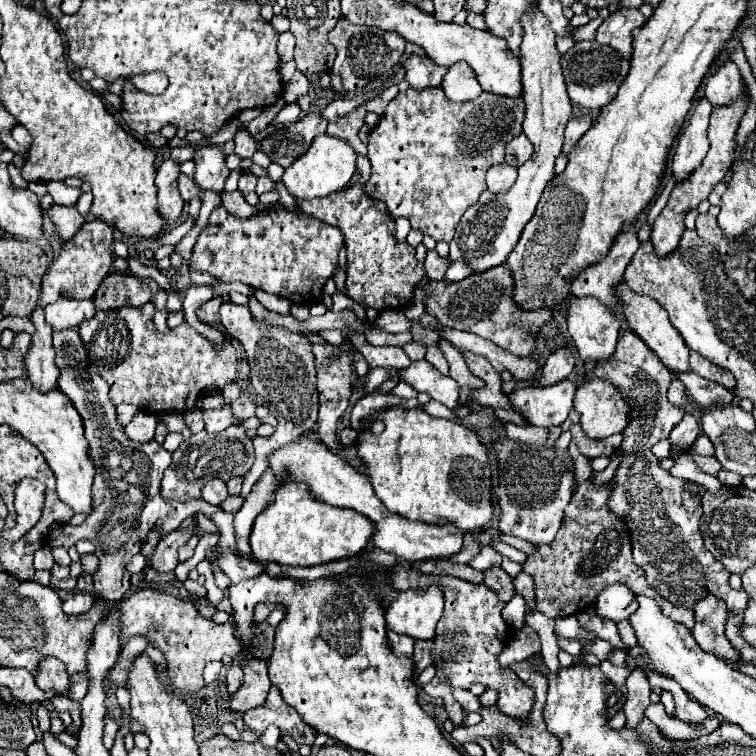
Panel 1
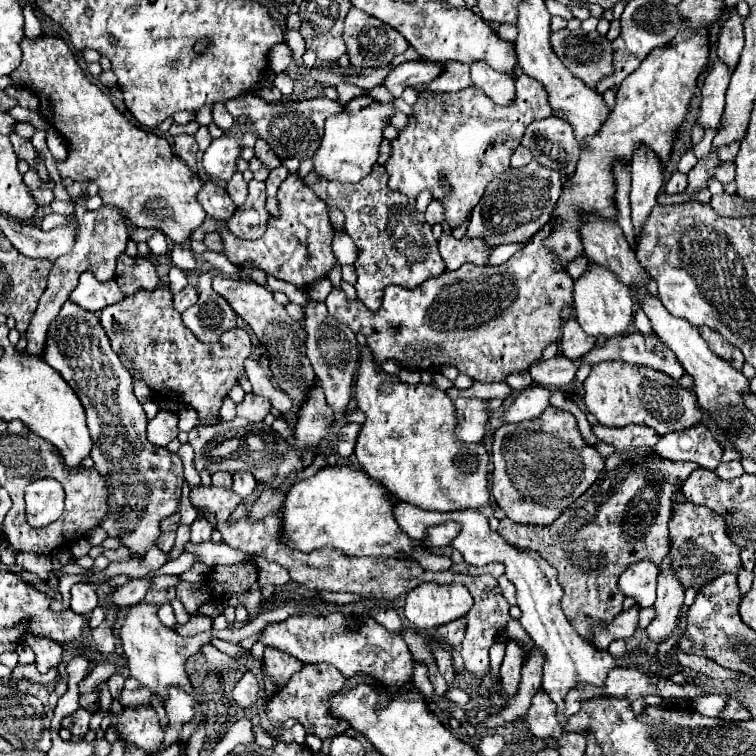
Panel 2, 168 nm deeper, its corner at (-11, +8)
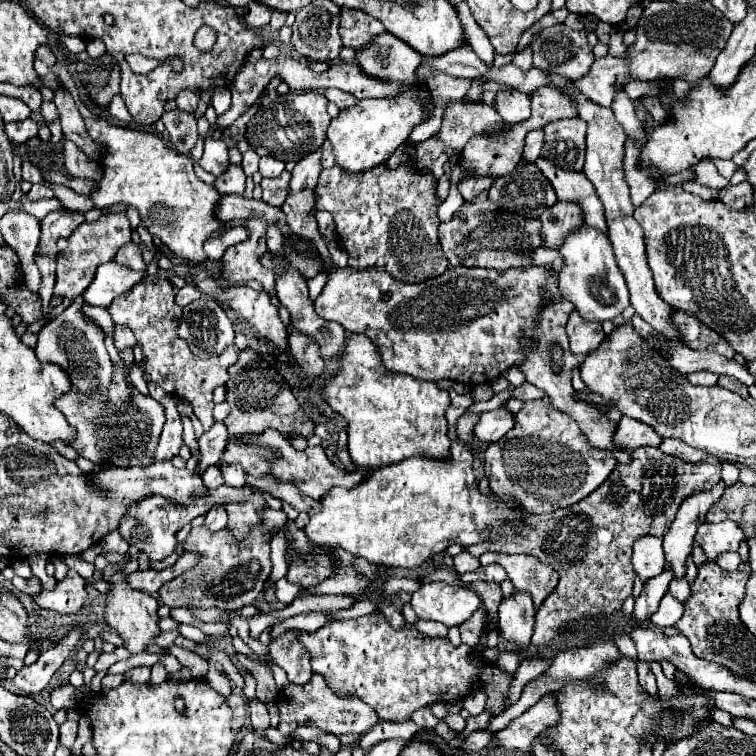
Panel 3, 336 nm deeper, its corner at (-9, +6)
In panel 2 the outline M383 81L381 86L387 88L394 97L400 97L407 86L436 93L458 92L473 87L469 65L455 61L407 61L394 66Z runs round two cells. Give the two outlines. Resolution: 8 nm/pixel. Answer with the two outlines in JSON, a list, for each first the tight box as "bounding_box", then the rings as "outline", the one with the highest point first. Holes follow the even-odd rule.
[{"bounding_box":[381,59,441,97],"outline":[[[423,59],[407,61],[394,66],[381,86],[387,88],[392,96],[400,97],[407,86],[415,87],[419,91],[424,89],[425,85],[441,75],[441,71],[441,63]]]},{"bounding_box":[424,62,473,93],"outline":[[[443,62],[441,63],[441,75],[425,85],[424,90],[436,93],[458,92],[464,88],[473,87],[470,79],[469,65],[462,62]]]}]

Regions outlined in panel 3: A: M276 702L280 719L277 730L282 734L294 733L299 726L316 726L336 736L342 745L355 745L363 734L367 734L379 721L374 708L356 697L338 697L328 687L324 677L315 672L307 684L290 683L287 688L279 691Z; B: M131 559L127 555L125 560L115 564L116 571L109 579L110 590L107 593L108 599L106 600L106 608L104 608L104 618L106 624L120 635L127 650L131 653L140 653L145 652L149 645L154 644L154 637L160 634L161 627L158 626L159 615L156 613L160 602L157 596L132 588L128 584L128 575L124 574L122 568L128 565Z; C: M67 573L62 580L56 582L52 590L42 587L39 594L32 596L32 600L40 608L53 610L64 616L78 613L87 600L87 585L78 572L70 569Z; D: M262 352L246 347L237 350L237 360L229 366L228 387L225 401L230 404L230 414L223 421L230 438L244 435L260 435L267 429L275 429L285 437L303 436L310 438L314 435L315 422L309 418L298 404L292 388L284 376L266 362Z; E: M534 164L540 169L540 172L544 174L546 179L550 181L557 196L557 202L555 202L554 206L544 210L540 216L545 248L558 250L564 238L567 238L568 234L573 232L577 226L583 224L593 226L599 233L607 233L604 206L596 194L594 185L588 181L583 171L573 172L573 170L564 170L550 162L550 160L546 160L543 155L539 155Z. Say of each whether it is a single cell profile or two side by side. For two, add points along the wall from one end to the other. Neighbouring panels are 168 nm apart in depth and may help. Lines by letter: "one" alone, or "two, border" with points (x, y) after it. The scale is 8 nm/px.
A: one
B: one
C: one
D: one
E: two, border (557, 199), (573, 201), (582, 211), (582, 221), (584, 223)

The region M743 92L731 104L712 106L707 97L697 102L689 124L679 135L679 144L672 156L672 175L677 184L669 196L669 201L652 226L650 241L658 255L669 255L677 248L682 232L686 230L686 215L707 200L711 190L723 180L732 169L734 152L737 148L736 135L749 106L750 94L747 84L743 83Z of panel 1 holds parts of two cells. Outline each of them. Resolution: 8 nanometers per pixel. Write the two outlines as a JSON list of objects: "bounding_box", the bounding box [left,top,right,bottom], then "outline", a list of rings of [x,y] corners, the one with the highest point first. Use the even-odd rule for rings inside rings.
[{"bounding_box":[650,83,750,255],"outline":[[[743,83],[743,92],[737,100],[731,104],[724,104],[722,106],[714,106],[710,114],[710,123],[708,128],[708,138],[710,141],[709,151],[707,151],[705,158],[701,161],[701,165],[689,174],[685,180],[677,182],[669,201],[663,208],[661,214],[655,219],[652,226],[650,241],[653,244],[655,252],[658,255],[669,255],[677,248],[682,232],[686,230],[686,215],[693,208],[697,208],[703,200],[707,200],[711,190],[723,180],[727,172],[732,169],[734,163],[734,152],[737,148],[736,135],[741,123],[741,119],[745,115],[747,106],[749,106],[750,94],[747,84]]]},{"bounding_box":[671,97,713,182],"outline":[[[702,97],[695,106],[689,124],[682,129],[678,138],[679,144],[672,156],[671,174],[674,175],[676,182],[685,180],[689,174],[696,171],[709,151],[708,128],[712,111],[713,106],[707,97]]]}]

